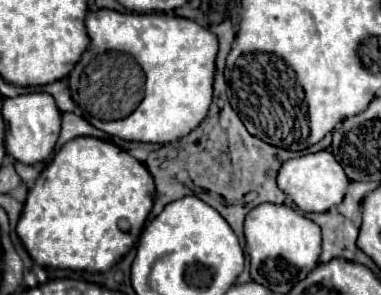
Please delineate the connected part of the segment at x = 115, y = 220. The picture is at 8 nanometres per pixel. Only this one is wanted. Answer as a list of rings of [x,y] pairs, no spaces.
[[[93,136],[73,138],[29,188],[17,236],[39,266],[103,272],[137,244],[153,196],[149,170],[129,152]]]

